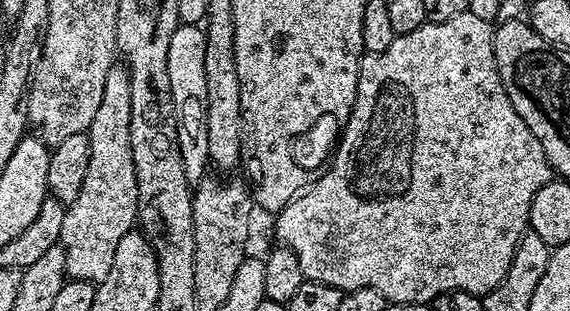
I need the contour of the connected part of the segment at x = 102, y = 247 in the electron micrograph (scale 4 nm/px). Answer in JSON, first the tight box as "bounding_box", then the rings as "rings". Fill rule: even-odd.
{"bounding_box":[60,67,138,281],"rings":[[[111,67],[108,79],[104,79],[104,95],[100,98],[100,107],[96,110],[96,119],[92,119],[88,136],[90,154],[88,172],[84,174],[84,187],[72,204],[66,206],[64,231],[60,242],[66,256],[67,278],[75,281],[102,281],[112,271],[112,259],[116,255],[116,243],[124,239],[135,228],[138,219],[138,188],[136,187],[136,167],[132,163],[132,139],[130,138],[130,120],[132,119],[132,87],[125,68]]]}

